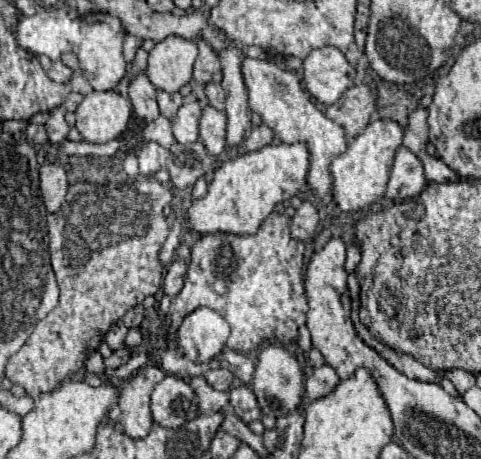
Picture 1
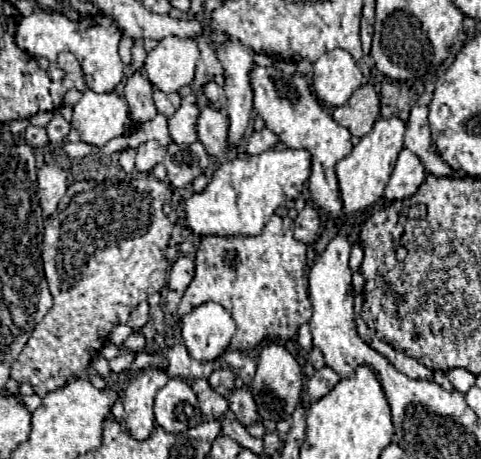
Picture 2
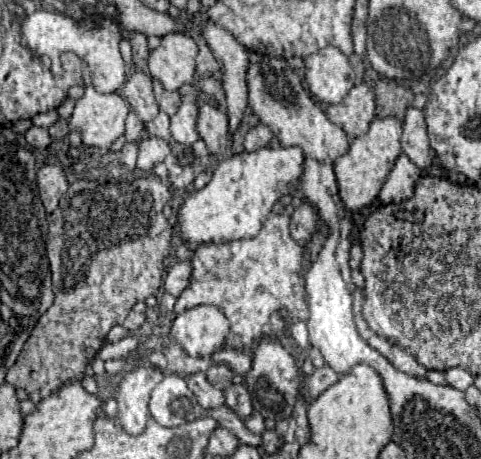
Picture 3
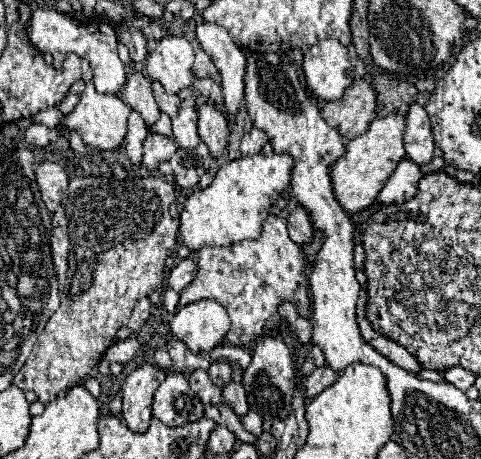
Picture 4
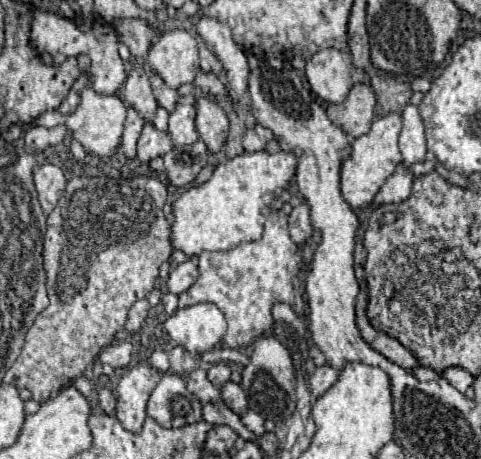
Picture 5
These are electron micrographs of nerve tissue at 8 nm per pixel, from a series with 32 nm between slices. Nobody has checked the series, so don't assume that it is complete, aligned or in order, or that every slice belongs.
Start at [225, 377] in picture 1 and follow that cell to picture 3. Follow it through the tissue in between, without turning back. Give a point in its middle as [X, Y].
[220, 376]

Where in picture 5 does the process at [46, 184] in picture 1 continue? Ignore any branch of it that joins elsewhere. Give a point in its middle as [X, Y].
[50, 181]

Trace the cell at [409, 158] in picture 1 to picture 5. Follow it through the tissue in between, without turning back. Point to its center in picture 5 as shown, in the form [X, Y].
[398, 189]

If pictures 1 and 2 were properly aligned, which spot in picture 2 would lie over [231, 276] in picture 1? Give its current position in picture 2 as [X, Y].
[237, 273]

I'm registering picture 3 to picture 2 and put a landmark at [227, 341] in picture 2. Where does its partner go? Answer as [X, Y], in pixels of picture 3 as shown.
[222, 341]

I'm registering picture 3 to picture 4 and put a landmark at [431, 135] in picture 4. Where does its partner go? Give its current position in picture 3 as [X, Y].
[425, 137]

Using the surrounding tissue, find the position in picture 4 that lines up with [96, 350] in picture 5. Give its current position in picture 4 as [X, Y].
[102, 351]

